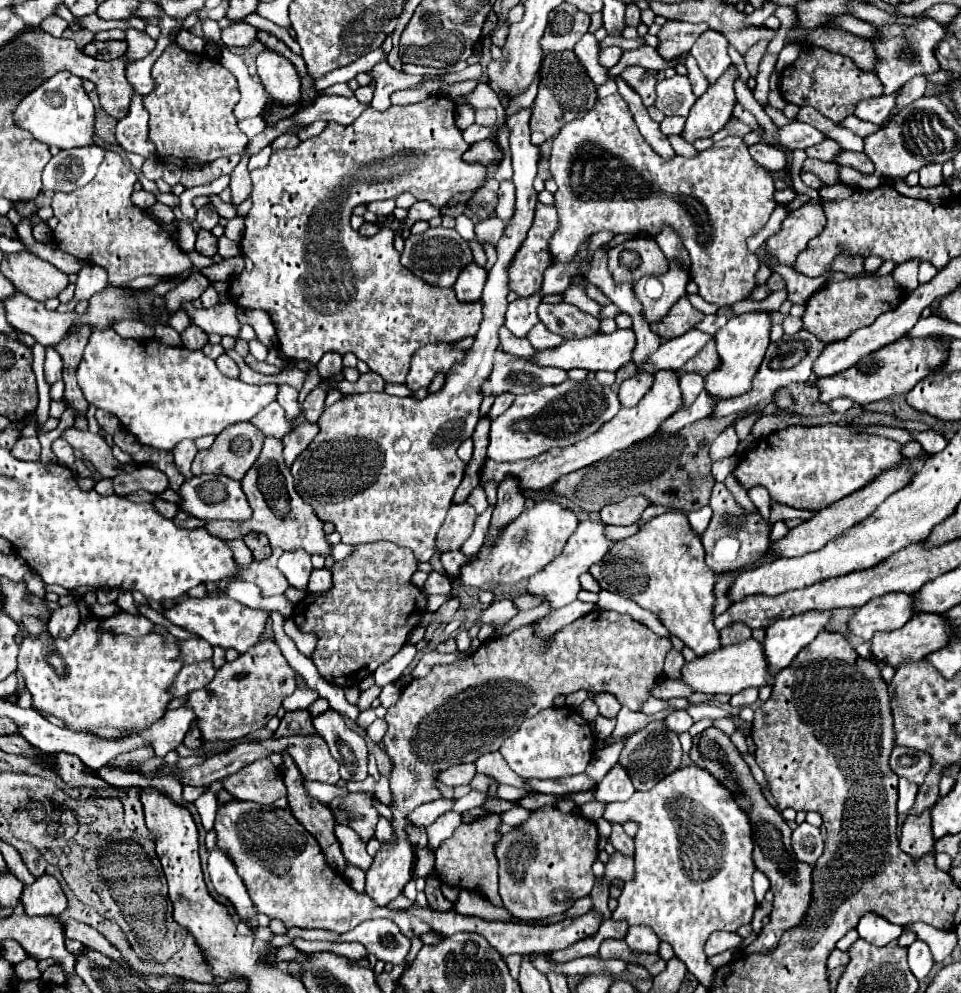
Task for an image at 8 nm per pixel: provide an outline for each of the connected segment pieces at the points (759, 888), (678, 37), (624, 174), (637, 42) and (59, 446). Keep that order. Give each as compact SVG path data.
M756 870L753 874L753 890L755 893L756 901L764 900L766 892L770 889L770 883L767 877L761 873L759 870Z
M667 21L659 31L661 47L657 51L665 59L675 59L687 53L697 41L697 37L707 29L709 29L707 23L695 25L695 23L683 23L683 21Z
M615 93L605 99L597 99L589 113L567 123L559 131L553 141L549 165L553 179L559 185L559 191L555 193L555 207L561 227L551 237L551 253L555 261L569 263L577 259L579 243L583 243L587 235L603 229L613 233L639 231L655 237L661 231L661 225L669 225L679 233L685 249L689 251L691 279L699 285L699 295L705 301L725 307L751 297L753 289L757 287L755 273L759 269L759 259L747 249L745 239L767 223L777 203L773 199L775 187L771 175L751 159L743 139L727 137L693 159L679 155L671 161L659 159L659 155L655 155L639 135L627 103L619 93Z
M607 37L601 47L607 47L607 45L619 45L623 49L639 49L645 45L645 39L643 37L637 37L637 39L611 39L611 37Z
M55 439L53 441L53 453L57 457L57 461L65 467L73 467L75 463L75 455L73 455L73 449L69 447L69 443L65 439Z

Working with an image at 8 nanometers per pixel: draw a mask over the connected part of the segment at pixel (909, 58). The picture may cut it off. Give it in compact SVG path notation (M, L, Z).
M923 19L915 25L885 25L879 27L881 37L871 39L875 45L875 51L879 51L879 67L877 67L877 77L883 83L883 95L891 95L903 87L911 77L915 75L925 75L939 71L939 63L935 59L935 45L945 37L945 27L939 25L933 19Z

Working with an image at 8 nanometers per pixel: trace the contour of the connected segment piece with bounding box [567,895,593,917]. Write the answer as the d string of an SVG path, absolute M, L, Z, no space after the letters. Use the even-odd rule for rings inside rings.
M587 895L587 897L579 899L579 901L571 907L571 911L567 911L567 917L579 917L579 915L591 911L591 907L593 907L593 901L591 901L591 895Z

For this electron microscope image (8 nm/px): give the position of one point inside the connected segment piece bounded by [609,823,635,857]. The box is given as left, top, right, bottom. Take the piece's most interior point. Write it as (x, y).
(623, 843)

